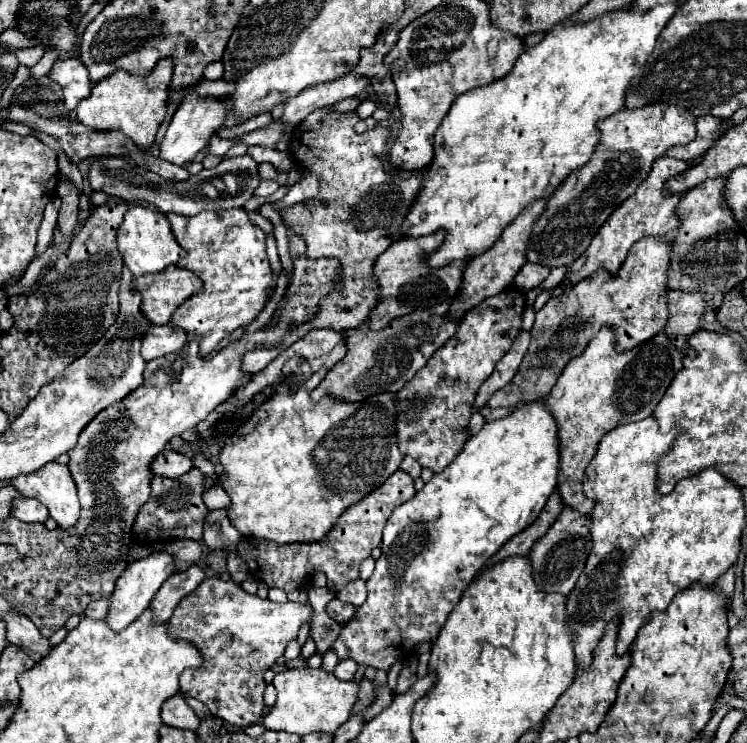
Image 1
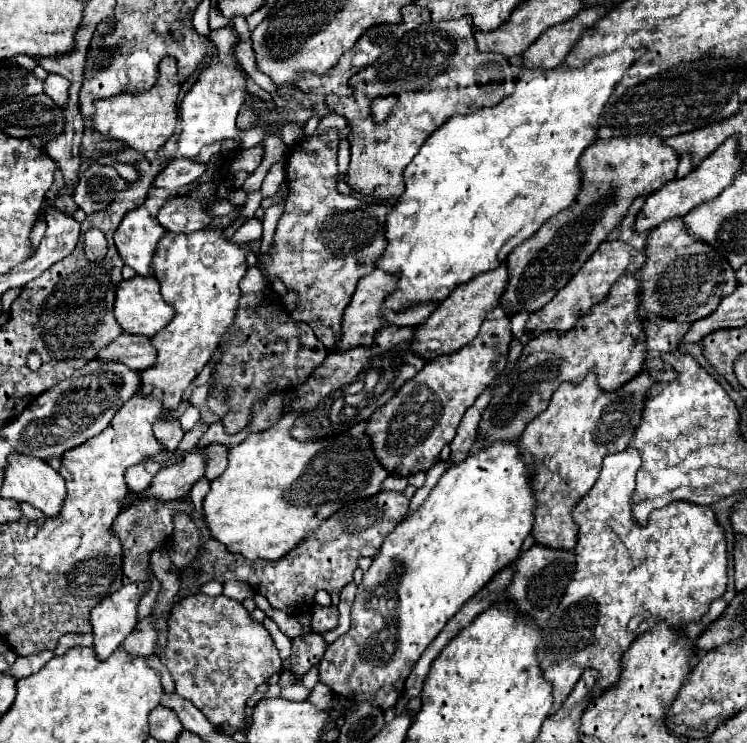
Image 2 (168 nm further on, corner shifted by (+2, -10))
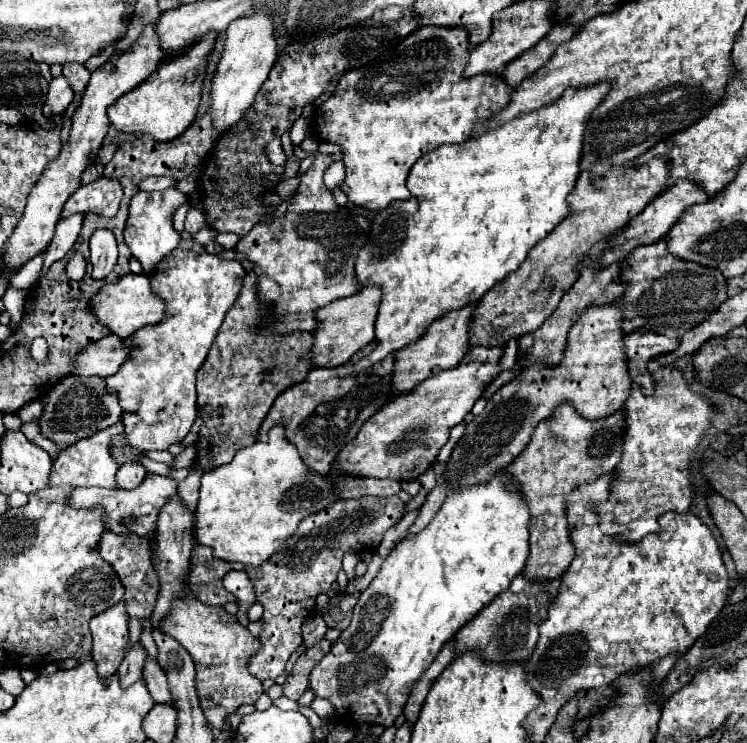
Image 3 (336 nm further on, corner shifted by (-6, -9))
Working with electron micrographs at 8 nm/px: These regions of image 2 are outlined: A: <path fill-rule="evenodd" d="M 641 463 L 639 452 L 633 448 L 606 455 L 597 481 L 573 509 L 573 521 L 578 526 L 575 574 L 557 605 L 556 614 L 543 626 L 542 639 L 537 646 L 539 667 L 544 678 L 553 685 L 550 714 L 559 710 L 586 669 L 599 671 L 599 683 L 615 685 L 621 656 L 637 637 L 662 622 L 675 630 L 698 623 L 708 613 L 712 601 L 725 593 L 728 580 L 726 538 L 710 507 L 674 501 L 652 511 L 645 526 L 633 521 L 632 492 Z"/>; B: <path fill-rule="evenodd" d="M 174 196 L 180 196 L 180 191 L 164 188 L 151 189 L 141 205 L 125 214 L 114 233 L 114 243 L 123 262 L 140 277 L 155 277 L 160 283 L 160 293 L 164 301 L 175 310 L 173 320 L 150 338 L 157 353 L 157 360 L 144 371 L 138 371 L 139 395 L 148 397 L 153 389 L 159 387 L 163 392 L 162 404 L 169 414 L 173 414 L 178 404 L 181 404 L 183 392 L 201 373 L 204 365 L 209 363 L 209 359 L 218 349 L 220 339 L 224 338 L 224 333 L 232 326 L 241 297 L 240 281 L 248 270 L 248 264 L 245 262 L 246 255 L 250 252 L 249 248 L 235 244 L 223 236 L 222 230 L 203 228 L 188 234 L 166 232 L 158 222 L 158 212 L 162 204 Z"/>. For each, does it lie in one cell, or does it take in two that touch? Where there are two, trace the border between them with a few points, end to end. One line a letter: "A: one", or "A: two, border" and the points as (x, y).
A: one
B: two, border (166, 232), (156, 243), (155, 252), (151, 259), (152, 275)

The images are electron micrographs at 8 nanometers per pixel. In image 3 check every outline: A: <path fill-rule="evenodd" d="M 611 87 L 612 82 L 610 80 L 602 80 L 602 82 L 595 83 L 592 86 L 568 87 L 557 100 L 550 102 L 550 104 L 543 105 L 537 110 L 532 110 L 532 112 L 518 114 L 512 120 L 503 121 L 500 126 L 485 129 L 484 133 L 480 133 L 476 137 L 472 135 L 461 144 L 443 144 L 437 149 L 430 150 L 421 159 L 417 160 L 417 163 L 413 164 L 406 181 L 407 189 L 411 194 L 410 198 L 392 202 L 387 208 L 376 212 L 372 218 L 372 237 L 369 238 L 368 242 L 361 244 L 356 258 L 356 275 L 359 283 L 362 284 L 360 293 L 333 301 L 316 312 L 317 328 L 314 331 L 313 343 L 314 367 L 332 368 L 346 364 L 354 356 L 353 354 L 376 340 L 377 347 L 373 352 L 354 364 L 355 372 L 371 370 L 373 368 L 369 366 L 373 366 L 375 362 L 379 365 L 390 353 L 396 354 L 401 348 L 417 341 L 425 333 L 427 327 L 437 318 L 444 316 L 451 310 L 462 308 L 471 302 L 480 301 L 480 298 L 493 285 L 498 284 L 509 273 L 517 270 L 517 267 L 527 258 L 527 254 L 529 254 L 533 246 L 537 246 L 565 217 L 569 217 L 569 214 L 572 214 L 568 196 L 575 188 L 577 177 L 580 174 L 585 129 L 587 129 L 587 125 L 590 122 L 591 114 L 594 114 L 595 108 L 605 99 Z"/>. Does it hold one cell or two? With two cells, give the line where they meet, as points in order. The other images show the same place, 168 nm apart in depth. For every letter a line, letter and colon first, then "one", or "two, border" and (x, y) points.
A: two, border (362, 287), (367, 284), (377, 284), (381, 289), (381, 299), (374, 322), (376, 339)

